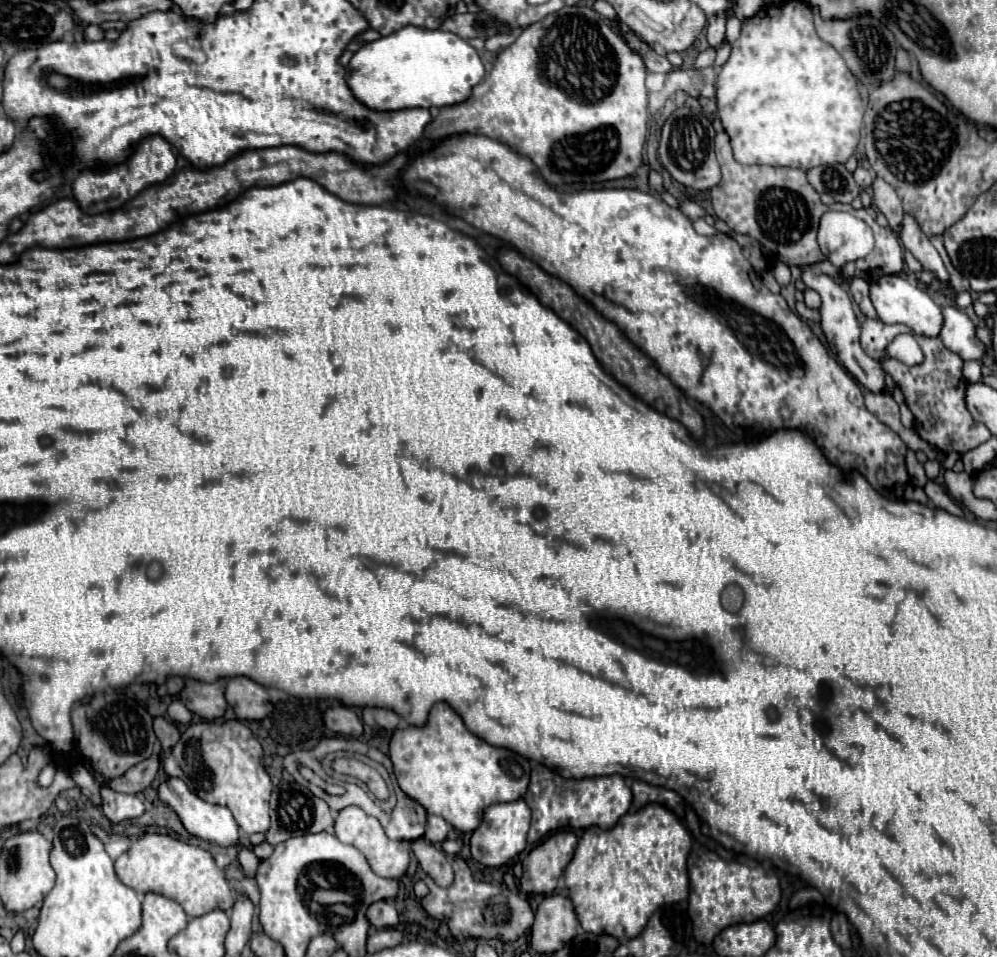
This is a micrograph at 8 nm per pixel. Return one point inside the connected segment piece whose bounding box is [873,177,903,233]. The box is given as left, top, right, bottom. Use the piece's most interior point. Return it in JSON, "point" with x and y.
{"point":[885,198]}

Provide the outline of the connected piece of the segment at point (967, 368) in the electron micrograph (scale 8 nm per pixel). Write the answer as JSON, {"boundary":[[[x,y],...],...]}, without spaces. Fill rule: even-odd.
{"boundary":[[[965,361],[963,363],[963,375],[969,383],[977,383],[981,379],[981,365],[979,361]]]}

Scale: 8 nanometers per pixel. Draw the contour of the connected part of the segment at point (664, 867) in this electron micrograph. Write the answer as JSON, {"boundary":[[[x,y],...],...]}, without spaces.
{"boundary":[[[651,803],[639,809],[633,815],[623,815],[619,823],[603,831],[599,827],[589,827],[565,869],[565,883],[569,887],[569,897],[575,905],[575,913],[579,917],[581,927],[587,933],[595,935],[611,935],[617,939],[633,939],[637,937],[653,911],[663,903],[677,903],[687,899],[689,895],[689,877],[687,877],[687,855],[691,851],[691,835],[679,817],[669,811],[665,805]]]}

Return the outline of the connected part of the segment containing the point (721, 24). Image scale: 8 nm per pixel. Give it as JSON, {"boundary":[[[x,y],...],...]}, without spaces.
{"boundary":[[[713,15],[707,21],[707,41],[711,47],[719,47],[721,41],[725,39],[725,17],[723,15]]]}

